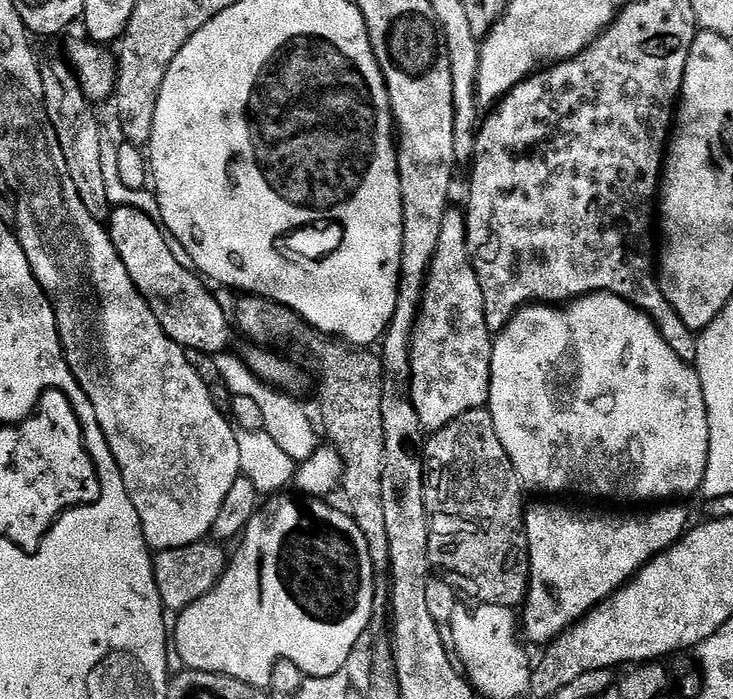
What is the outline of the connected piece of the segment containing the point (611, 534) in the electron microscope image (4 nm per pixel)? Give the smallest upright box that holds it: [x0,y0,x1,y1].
[522,504,686,646]

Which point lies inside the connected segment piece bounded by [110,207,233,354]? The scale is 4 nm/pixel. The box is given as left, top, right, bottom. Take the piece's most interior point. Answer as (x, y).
(189, 315)

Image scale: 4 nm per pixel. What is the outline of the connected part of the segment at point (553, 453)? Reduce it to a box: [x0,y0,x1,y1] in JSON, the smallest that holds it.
[486,293,710,504]

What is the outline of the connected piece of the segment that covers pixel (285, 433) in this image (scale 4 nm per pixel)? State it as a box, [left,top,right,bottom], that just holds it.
[215,354,322,465]

